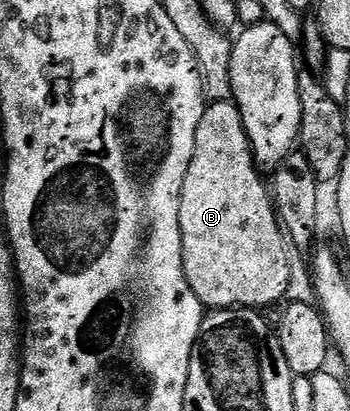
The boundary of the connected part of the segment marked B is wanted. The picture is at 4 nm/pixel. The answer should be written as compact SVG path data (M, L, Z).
M211 101L196 128L196 144L180 200L182 263L188 284L203 307L266 308L262 306L286 297L291 251L271 191L258 173L260 167L254 161L238 107L233 101Z

